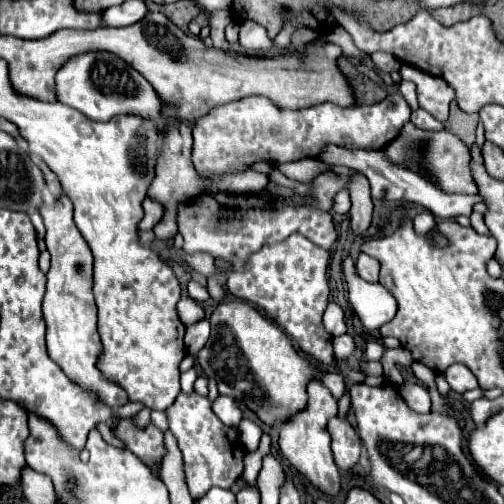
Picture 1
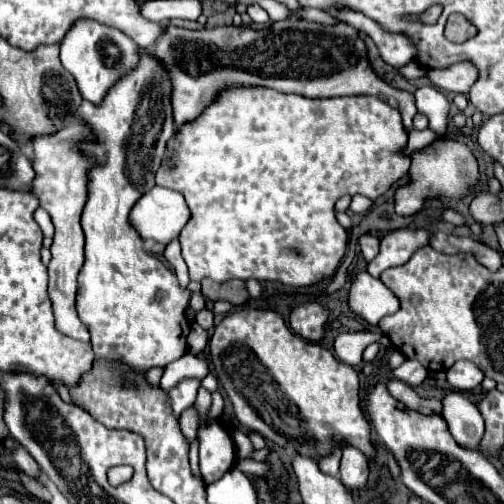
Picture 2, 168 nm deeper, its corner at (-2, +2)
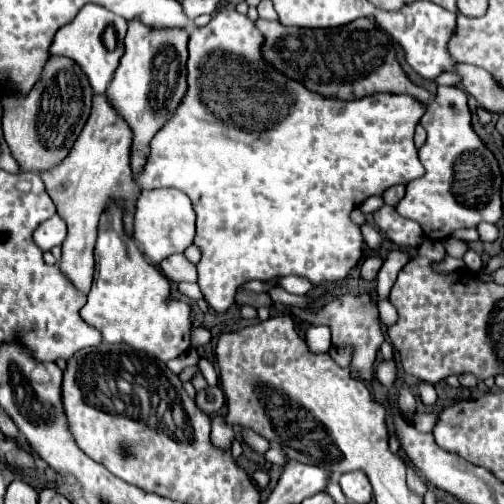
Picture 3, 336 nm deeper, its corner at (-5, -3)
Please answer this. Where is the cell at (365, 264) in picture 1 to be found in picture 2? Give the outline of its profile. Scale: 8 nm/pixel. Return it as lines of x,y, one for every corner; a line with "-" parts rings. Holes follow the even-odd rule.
404,228
404,230
388,232
382,238
380,254
368,264
368,274
380,278
384,270
406,264
418,248
428,244
428,240
430,240
430,230

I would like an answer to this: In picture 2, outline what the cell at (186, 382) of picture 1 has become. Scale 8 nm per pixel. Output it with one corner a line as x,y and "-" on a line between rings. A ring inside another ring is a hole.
184,380
180,382
176,388
172,388
168,394
170,394
170,406
172,406
172,412
176,416
180,416
180,412
188,406
194,404
196,400
196,392
198,392
198,386
200,382
198,380

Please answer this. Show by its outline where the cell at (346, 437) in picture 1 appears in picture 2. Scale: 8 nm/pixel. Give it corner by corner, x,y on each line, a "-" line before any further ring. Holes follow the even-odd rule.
346,446
340,460
340,480
348,490
364,488
368,482
368,460
360,450

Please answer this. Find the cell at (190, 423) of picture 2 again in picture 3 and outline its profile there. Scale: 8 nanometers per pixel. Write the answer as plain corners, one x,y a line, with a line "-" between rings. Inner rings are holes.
207,387
205,391
199,391
199,393
197,393
195,403
197,403
197,407
199,407
203,413
211,415
211,413
217,413
217,411
223,407
225,395
223,395
223,391
221,391
219,387

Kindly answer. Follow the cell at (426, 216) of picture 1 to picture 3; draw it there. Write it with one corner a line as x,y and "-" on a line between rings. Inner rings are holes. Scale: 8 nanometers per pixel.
451,237
443,241
443,247
445,247
447,255
457,257
457,259
463,259
463,255
467,253
467,245
463,241
457,241
457,239
451,239

